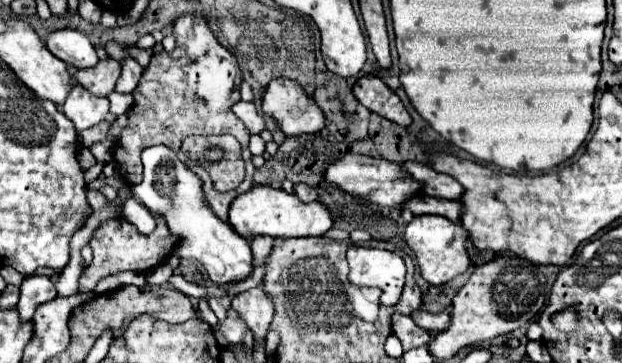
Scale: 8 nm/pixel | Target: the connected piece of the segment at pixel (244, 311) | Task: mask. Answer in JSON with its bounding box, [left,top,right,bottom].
[231,285,273,345]

